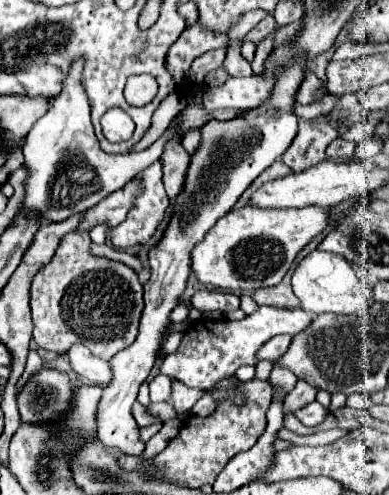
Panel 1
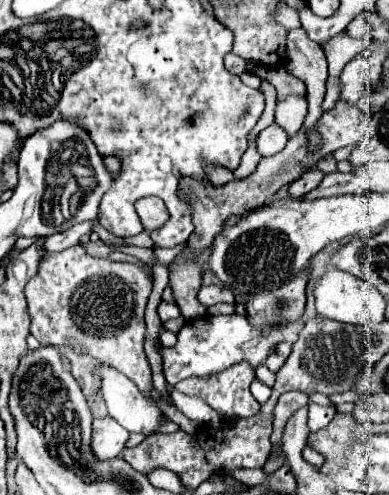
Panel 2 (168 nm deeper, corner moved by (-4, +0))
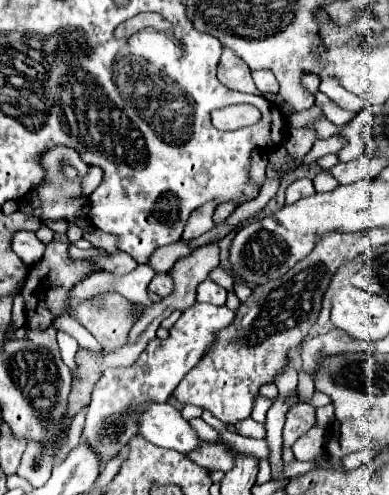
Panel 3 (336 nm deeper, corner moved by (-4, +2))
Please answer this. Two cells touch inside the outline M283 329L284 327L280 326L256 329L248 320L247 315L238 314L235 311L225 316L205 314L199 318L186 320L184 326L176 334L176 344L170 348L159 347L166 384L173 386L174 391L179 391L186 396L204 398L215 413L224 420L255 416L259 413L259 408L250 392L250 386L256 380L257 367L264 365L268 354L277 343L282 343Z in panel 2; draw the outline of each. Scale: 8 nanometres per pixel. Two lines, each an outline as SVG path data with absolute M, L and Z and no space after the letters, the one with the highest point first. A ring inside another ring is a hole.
M235 311L225 316L205 314L199 318L186 320L176 334L176 344L170 348L159 347L166 384L175 387L175 384L189 377L206 377L242 361L251 363L257 369L259 365L264 365L271 349L277 343L282 343L283 329L284 327L280 326L256 329L247 315Z
M242 361L206 377L189 377L175 384L174 391L179 391L186 396L204 398L215 413L224 420L231 420L234 417L249 418L259 413L256 400L250 392L254 380L256 380L256 368L251 363Z

